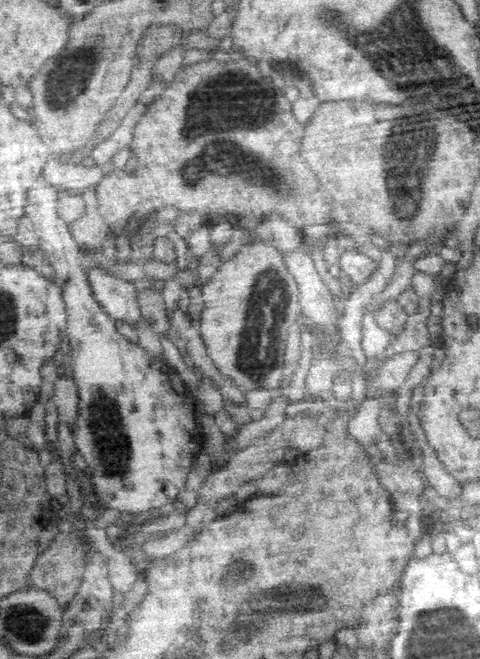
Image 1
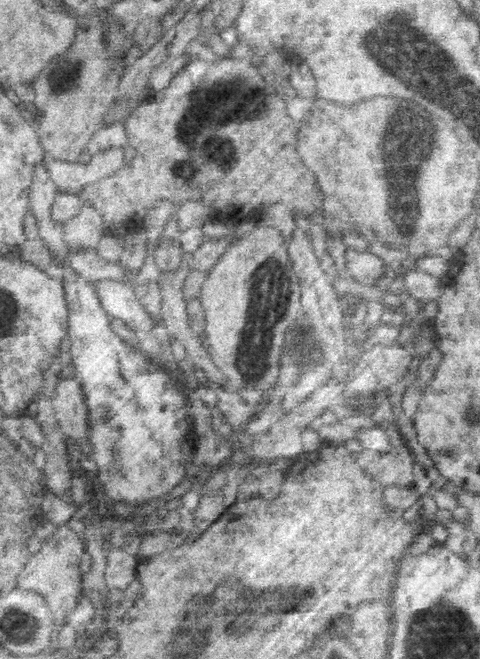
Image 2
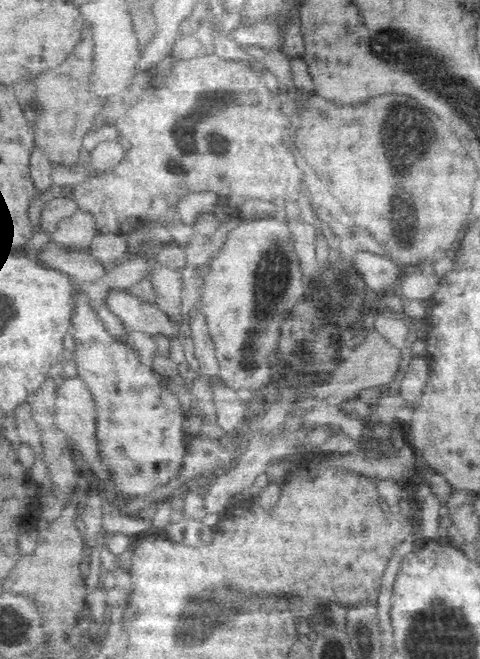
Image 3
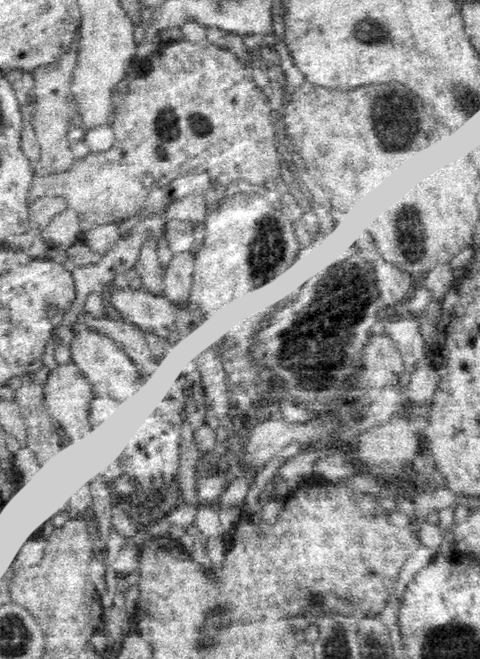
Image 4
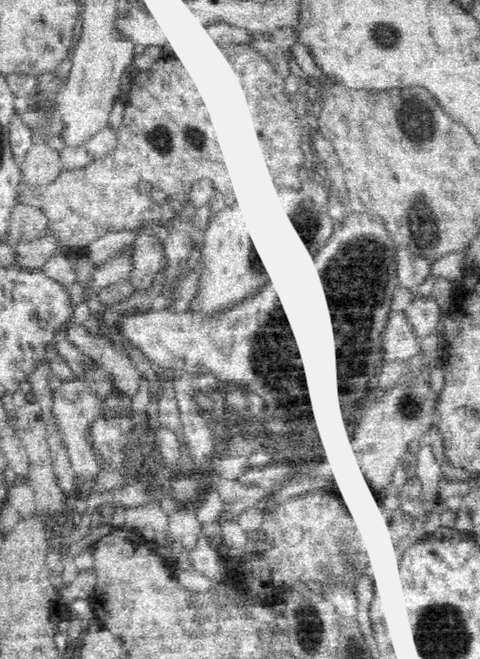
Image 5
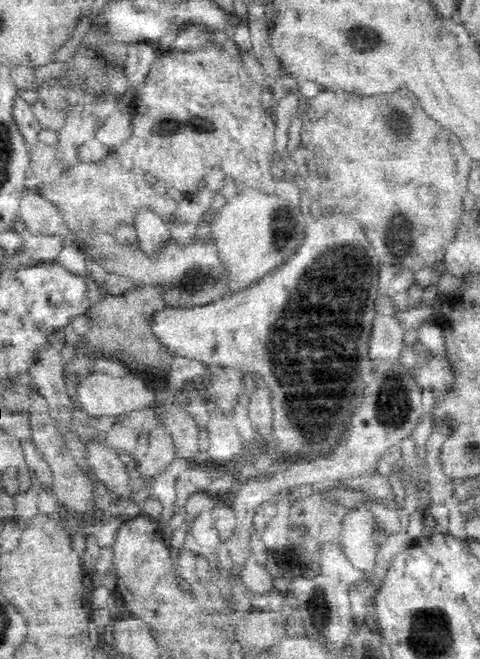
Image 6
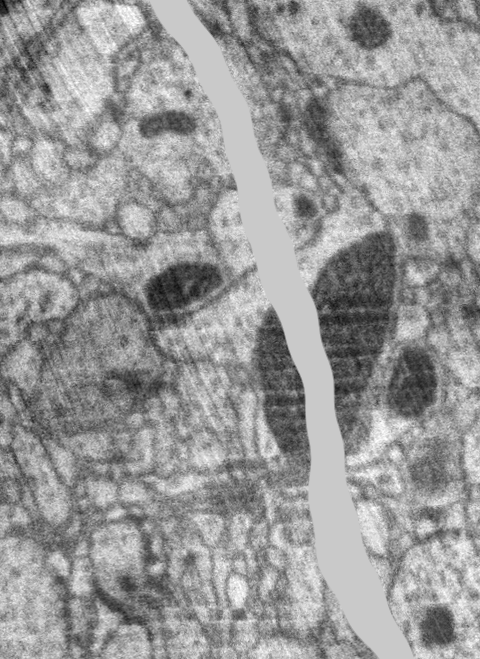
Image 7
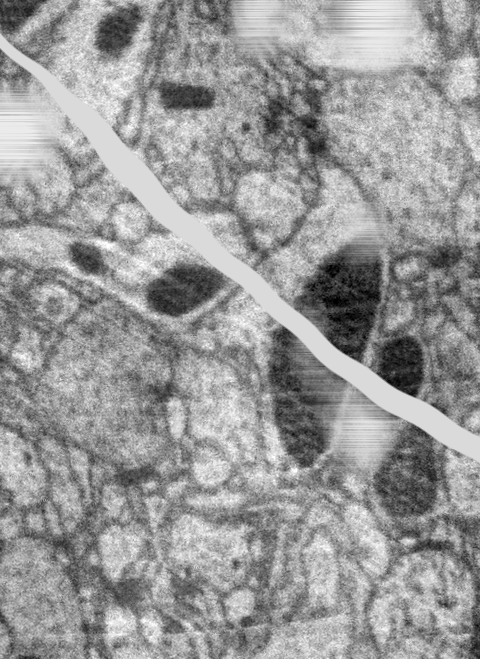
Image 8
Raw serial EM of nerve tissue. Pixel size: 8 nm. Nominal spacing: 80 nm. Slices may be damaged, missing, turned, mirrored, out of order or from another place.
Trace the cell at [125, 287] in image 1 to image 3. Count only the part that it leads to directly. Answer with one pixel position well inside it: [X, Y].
[137, 316]

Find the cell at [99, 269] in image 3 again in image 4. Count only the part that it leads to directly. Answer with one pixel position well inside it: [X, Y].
[34, 246]

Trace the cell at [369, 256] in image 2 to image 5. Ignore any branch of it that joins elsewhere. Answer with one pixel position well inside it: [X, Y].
[413, 271]

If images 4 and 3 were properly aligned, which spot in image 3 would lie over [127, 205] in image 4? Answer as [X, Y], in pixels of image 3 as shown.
[136, 215]

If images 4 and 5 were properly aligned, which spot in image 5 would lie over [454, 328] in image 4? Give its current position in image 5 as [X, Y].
[466, 309]

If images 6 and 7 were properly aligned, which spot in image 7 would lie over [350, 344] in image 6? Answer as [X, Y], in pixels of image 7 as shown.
[369, 337]

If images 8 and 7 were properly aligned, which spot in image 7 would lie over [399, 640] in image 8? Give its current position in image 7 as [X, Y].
[415, 631]

